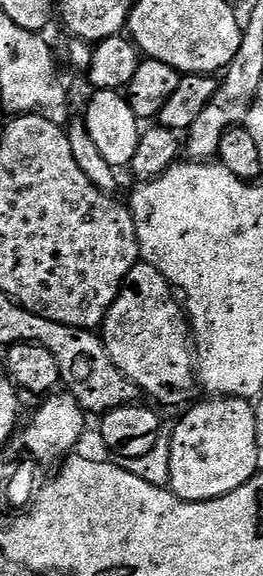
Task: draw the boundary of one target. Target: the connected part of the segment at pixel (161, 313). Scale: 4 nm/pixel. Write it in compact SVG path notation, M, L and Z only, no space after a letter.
M140 261L133 269L129 269L119 296L103 319L101 338L117 369L121 369L123 376L131 380L142 394L144 391L152 395L156 404L182 408L192 402L191 390L197 387L197 363L193 358L193 336L189 330L189 320L180 300L173 294L171 284L156 267Z

